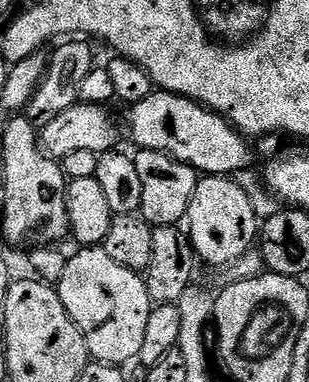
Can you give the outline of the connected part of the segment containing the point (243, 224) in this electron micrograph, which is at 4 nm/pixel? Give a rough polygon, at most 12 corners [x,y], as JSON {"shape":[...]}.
{"shape":[[203,175],[186,211],[199,261],[229,269],[260,236],[232,178]]}

